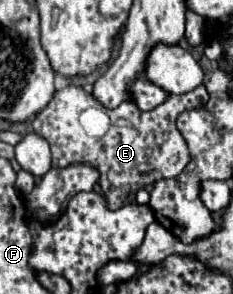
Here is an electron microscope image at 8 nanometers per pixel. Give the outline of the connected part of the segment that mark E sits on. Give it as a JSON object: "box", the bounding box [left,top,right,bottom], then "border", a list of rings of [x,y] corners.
{"box":[32,84,209,198],"border":[[[70,84],[58,90],[46,108],[34,116],[32,130],[48,140],[52,150],[52,168],[70,166],[74,162],[90,162],[100,172],[98,184],[102,186],[102,192],[108,196],[110,192],[120,190],[122,198],[126,198],[130,192],[152,186],[156,180],[176,178],[184,170],[190,162],[190,154],[182,134],[176,128],[176,118],[180,112],[206,103],[209,97],[206,88],[198,86],[186,94],[170,94],[166,102],[150,112],[138,110],[132,102],[122,102],[118,108],[106,110],[110,116],[110,130],[102,138],[92,138],[84,132],[78,116],[82,110],[98,106],[98,100],[92,94],[86,94],[80,86]]]}

